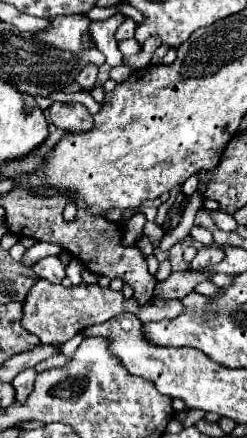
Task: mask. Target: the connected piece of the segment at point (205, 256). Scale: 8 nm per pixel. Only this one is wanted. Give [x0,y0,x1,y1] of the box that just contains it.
[191,248,225,270]

